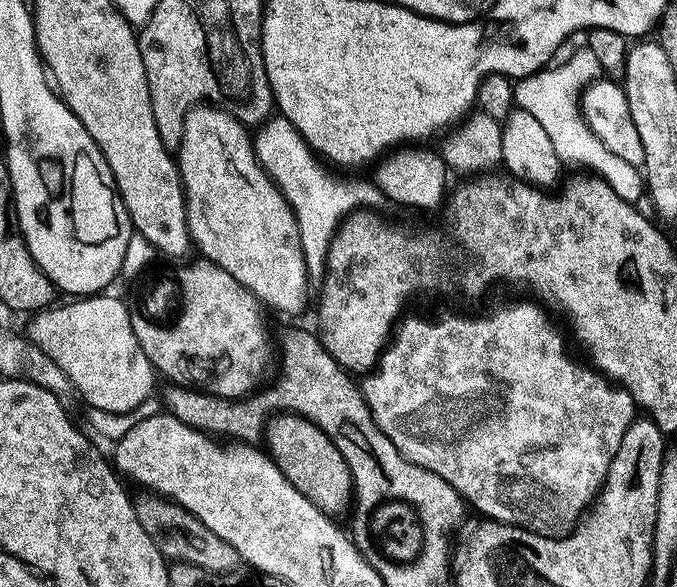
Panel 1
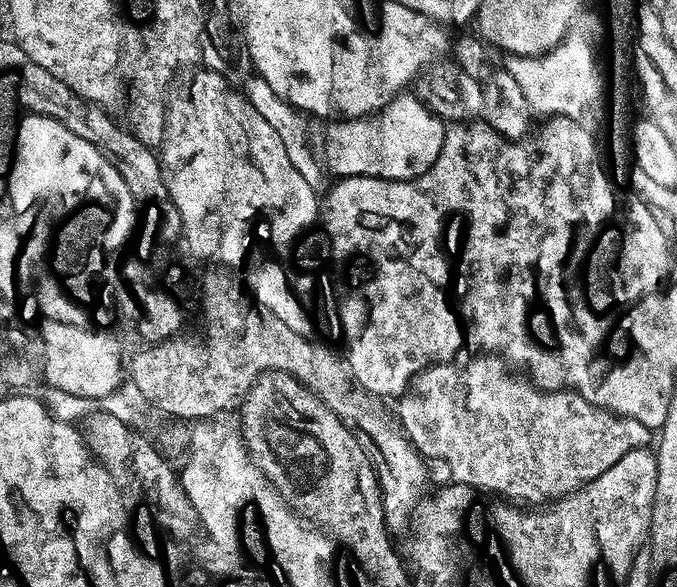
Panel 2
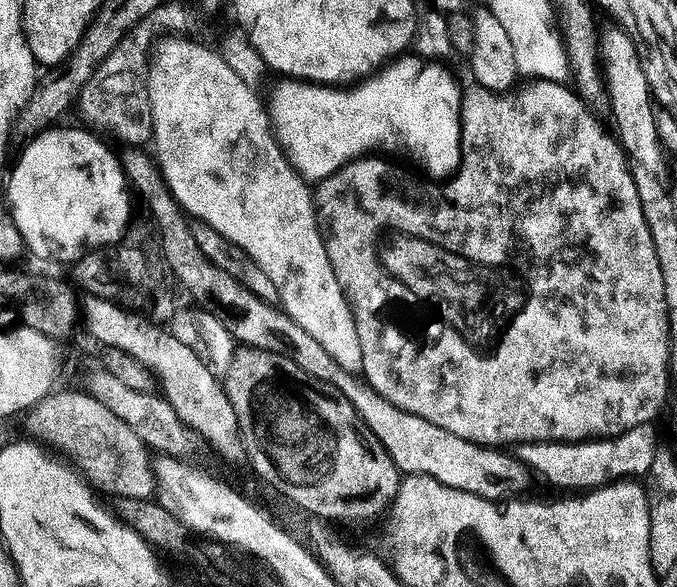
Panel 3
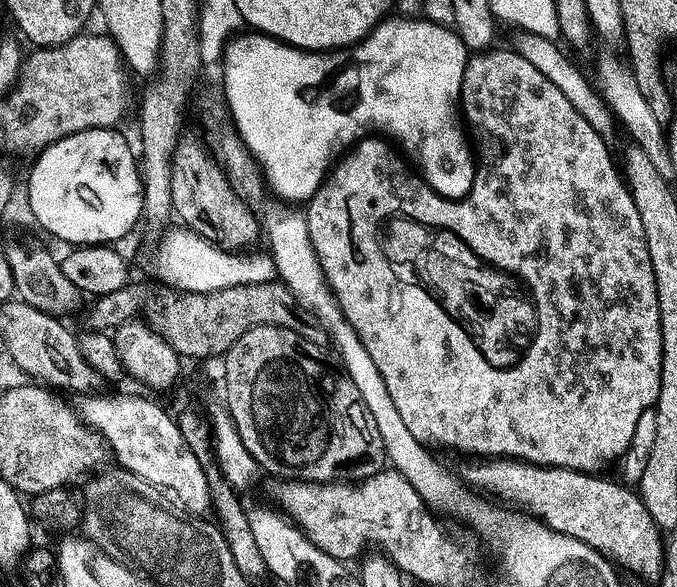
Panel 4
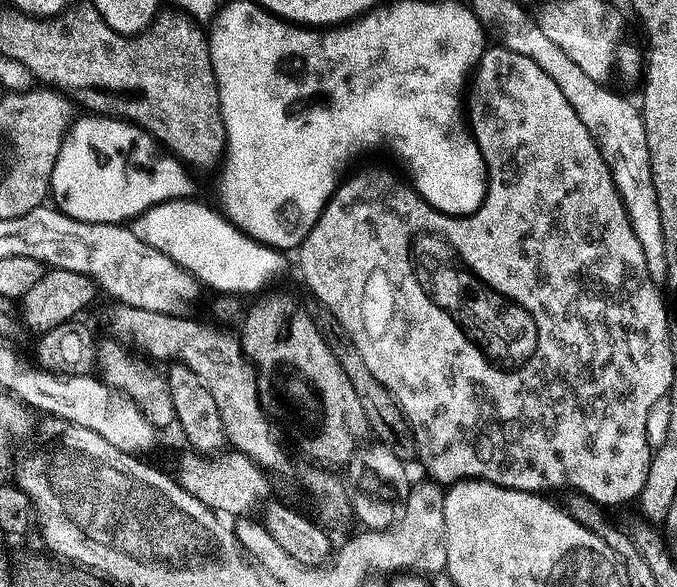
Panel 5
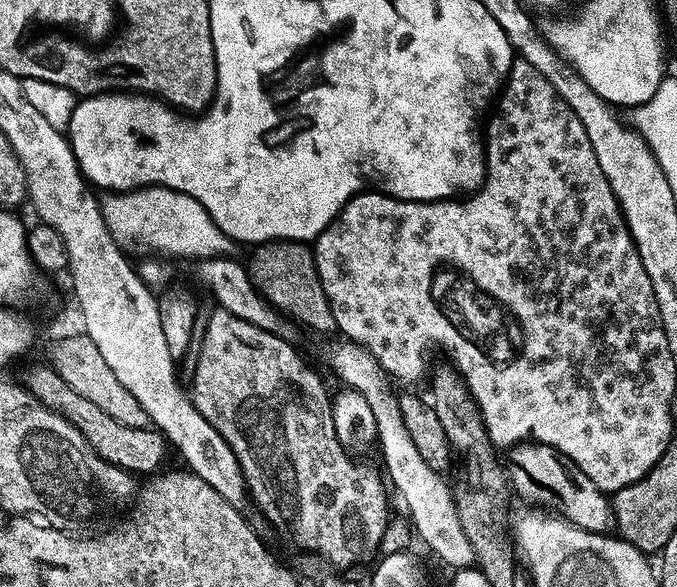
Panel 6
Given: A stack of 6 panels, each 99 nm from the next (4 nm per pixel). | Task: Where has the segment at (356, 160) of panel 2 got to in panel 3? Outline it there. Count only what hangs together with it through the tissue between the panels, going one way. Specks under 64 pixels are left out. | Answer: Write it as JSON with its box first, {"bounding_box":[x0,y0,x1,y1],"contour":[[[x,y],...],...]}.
{"bounding_box":[266,54,462,182],"contour":[[[405,54],[380,69],[375,76],[370,76],[366,80],[361,80],[359,84],[351,86],[325,86],[322,84],[309,84],[307,80],[290,80],[287,78],[279,81],[280,85],[272,92],[272,101],[267,101],[266,107],[272,122],[272,131],[276,134],[276,140],[280,143],[280,149],[288,156],[288,161],[296,169],[299,176],[304,177],[309,182],[323,182],[332,177],[335,172],[342,170],[353,160],[362,160],[371,157],[381,148],[381,153],[405,152],[416,164],[421,164],[425,168],[427,175],[433,181],[444,182],[456,175],[460,169],[460,101],[462,99],[462,87],[458,81],[452,77],[452,72],[440,62],[425,62],[415,54]]]}

